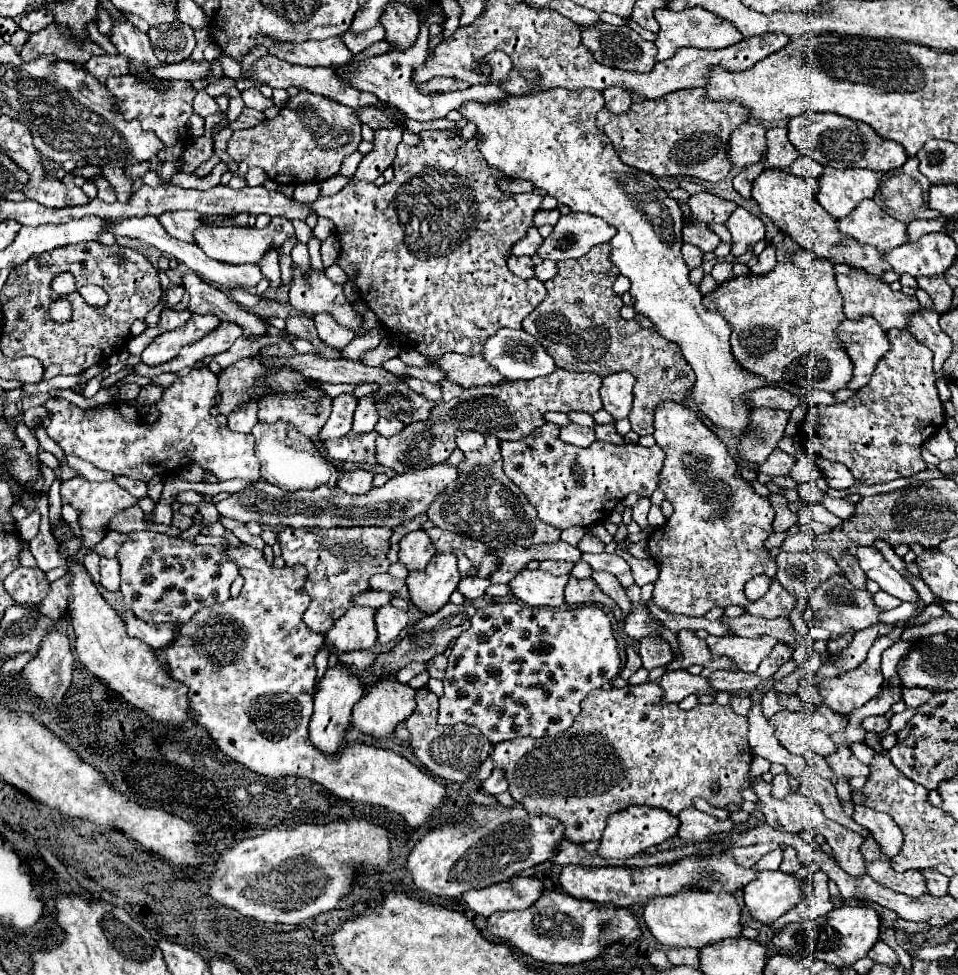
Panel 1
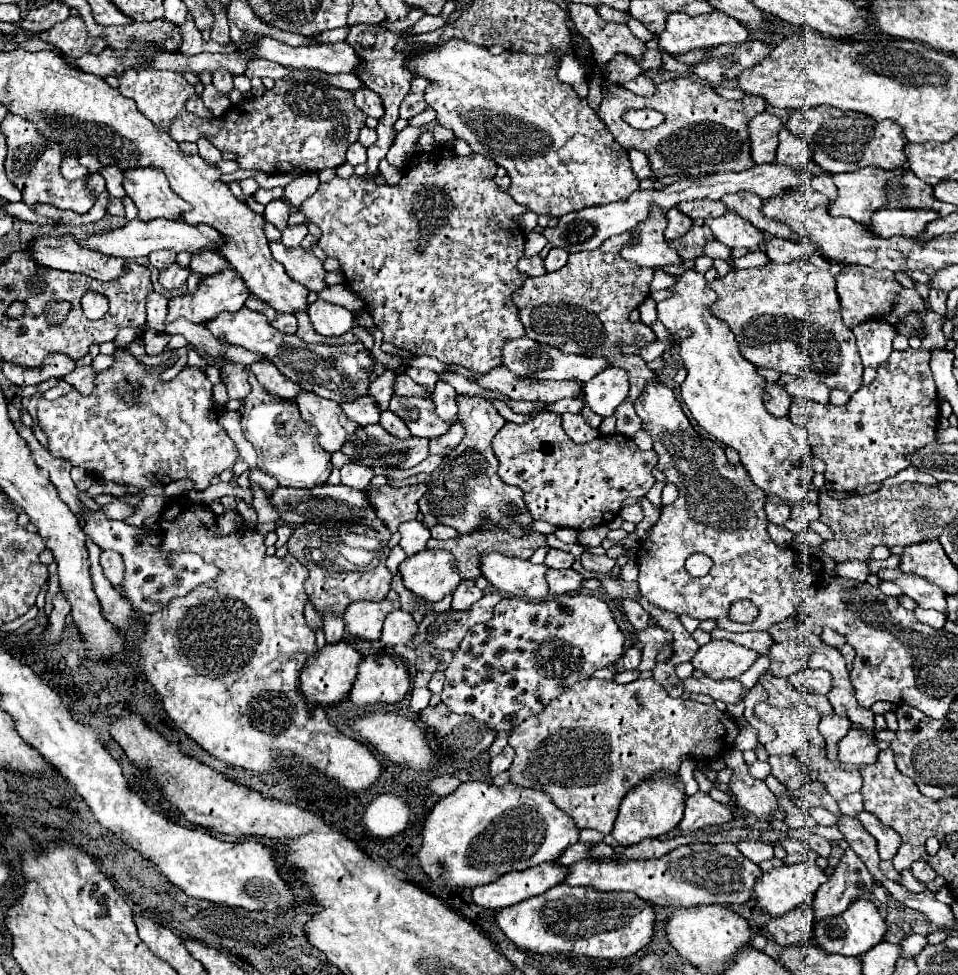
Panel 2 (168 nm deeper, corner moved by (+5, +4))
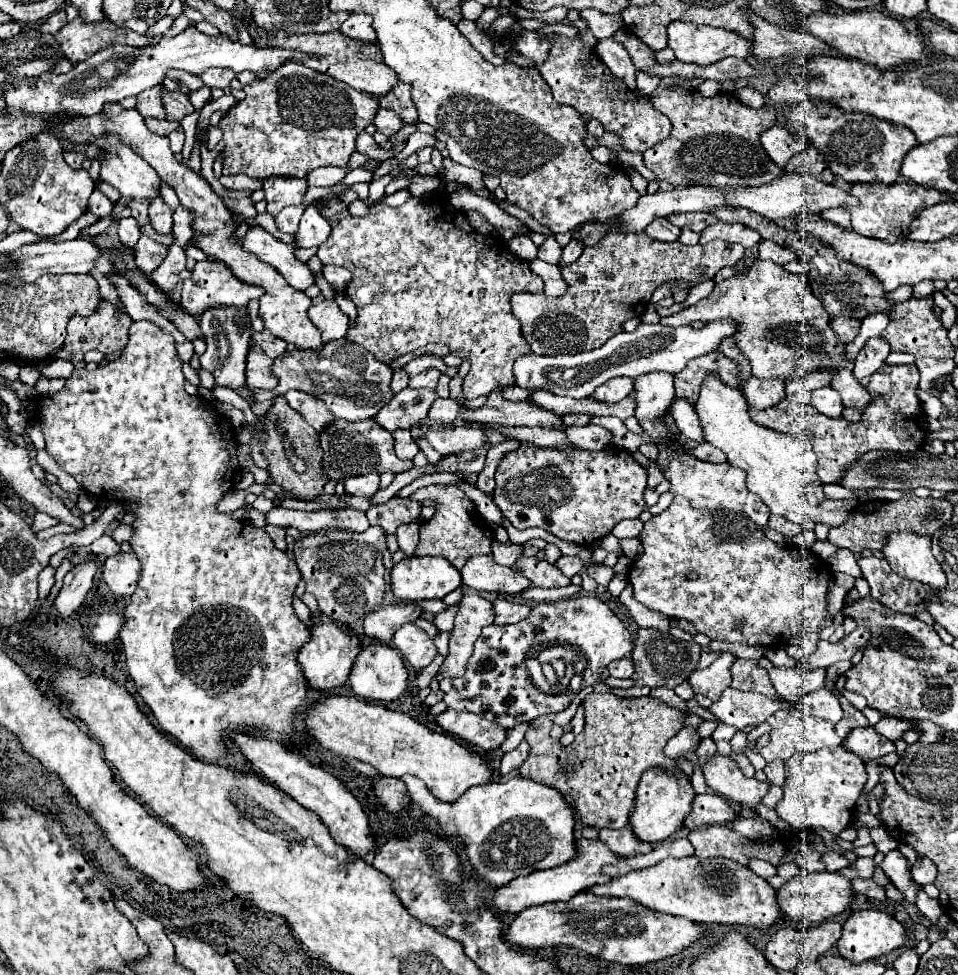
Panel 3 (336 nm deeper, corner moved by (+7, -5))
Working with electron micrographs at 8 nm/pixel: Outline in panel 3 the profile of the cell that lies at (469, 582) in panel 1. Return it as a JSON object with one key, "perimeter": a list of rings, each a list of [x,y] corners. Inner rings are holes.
{"perimeter":[[[478,594],[464,596],[456,608],[454,630],[450,636],[448,656],[440,668],[440,678],[464,674],[464,666],[474,650],[474,642],[478,640],[482,628],[494,620],[492,604]]]}

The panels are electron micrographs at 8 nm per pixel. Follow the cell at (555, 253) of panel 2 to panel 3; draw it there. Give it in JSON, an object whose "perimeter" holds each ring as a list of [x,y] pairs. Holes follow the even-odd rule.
{"perimeter":[[[570,242],[566,248],[562,248],[562,256],[560,256],[560,268],[564,268],[564,266],[568,266],[568,264],[572,264],[572,262],[576,262],[576,258],[582,254],[582,246],[580,246],[580,242]]]}

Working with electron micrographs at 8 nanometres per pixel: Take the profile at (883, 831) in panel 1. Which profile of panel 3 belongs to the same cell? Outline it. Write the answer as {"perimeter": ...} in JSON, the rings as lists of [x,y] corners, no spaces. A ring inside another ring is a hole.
{"perimeter":[[[892,850],[884,856],[880,866],[882,866],[884,874],[892,880],[892,884],[906,896],[906,900],[910,904],[914,904],[916,902],[916,882],[912,880],[906,858],[898,850]]]}

